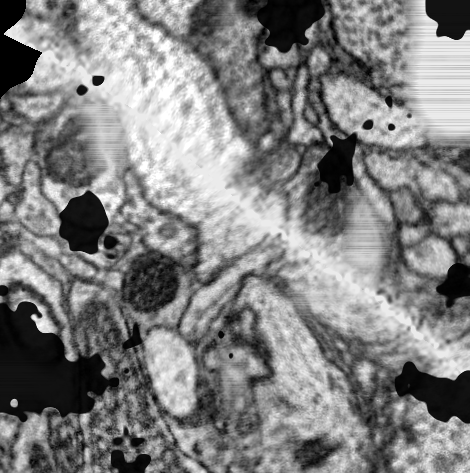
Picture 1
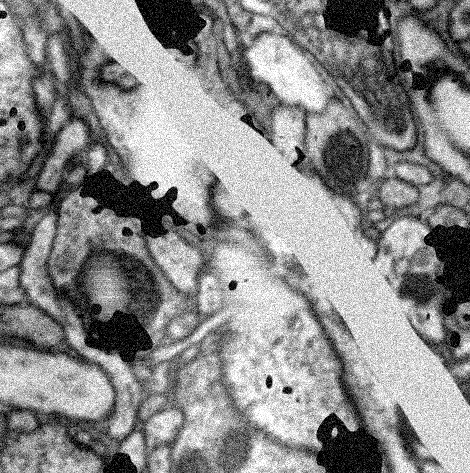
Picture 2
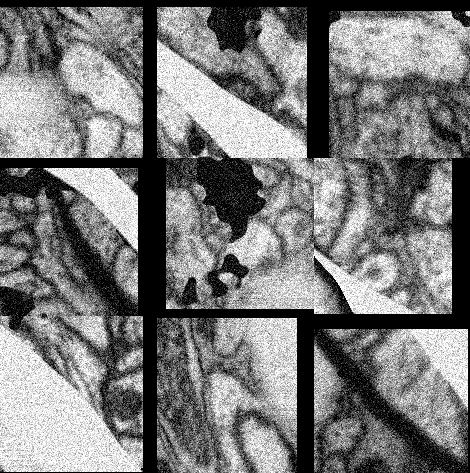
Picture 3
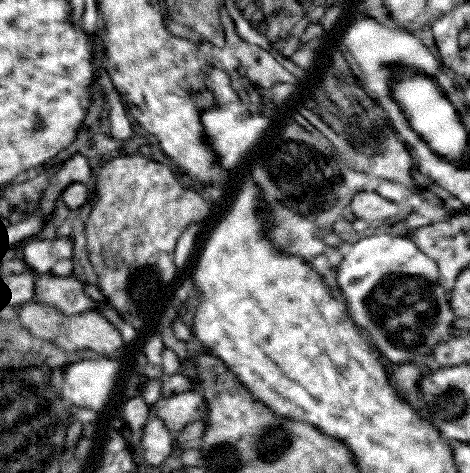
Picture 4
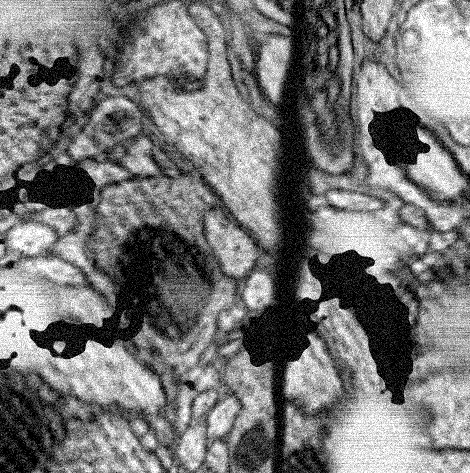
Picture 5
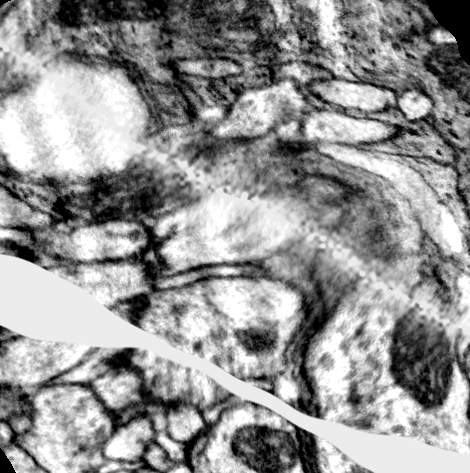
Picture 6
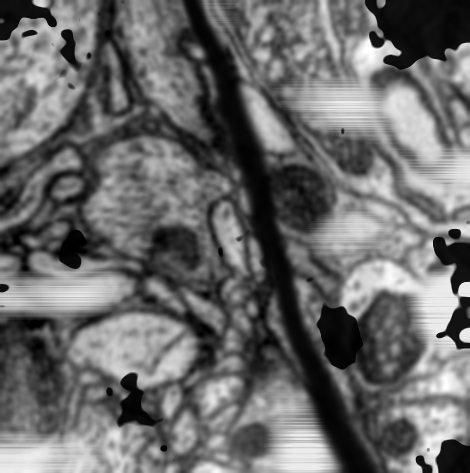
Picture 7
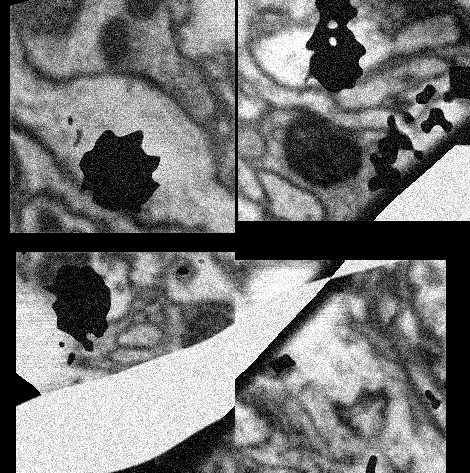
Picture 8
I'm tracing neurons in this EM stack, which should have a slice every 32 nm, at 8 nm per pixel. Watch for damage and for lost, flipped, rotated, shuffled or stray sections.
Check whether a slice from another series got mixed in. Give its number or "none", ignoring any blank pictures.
6

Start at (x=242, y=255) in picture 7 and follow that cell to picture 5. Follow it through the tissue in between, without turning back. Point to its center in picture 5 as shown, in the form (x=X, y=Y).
(x=237, y=251)

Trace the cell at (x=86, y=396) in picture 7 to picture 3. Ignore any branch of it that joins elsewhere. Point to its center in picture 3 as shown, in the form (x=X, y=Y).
(x=378, y=95)

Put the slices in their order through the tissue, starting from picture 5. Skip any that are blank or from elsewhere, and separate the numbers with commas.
5, 3, 2, 8, 1, 4, 7

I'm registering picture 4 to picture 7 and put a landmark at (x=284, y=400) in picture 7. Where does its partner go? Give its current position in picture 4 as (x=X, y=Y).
(x=245, y=420)

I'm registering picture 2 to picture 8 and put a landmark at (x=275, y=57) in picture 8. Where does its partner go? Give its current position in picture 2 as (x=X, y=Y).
(x=99, y=399)

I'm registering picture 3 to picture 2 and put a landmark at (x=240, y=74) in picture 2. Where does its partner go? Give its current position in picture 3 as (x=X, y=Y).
(x=55, y=78)

